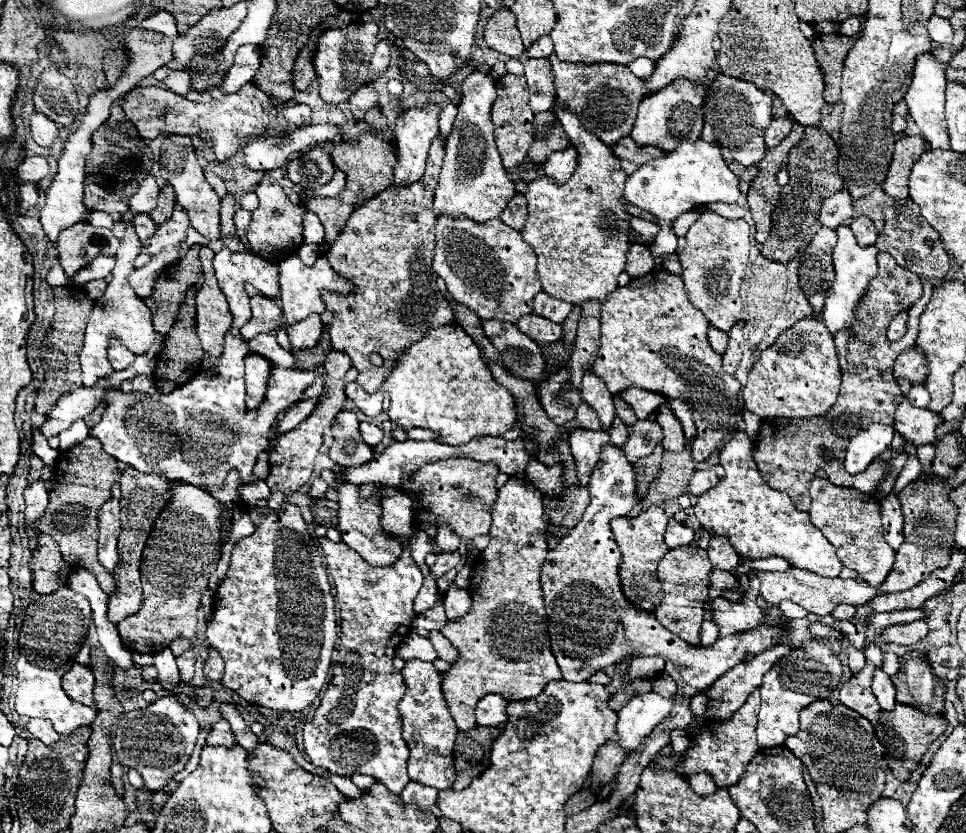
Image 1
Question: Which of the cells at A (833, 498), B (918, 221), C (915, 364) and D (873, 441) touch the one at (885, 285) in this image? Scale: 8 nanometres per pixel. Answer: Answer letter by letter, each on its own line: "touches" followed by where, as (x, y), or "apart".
A: touches (850, 487)
B: touches (899, 264)
C: touches (895, 362)
D: touches (851, 438)

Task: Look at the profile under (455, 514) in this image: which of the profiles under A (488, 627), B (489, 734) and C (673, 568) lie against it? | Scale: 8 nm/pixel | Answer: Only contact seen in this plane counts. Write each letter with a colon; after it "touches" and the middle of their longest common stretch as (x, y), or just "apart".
A: touches (491, 511)
B: apart
C: apart

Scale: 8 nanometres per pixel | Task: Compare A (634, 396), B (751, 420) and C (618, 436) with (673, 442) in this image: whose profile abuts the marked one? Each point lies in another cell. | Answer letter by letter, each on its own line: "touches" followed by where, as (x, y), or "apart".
A: touches (659, 406)
B: apart
C: apart

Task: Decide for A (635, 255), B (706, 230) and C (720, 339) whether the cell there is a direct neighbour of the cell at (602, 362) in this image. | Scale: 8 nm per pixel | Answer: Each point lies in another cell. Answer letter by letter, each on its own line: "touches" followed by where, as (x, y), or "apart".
A: touches (643, 275)
B: touches (692, 303)
C: touches (710, 343)

